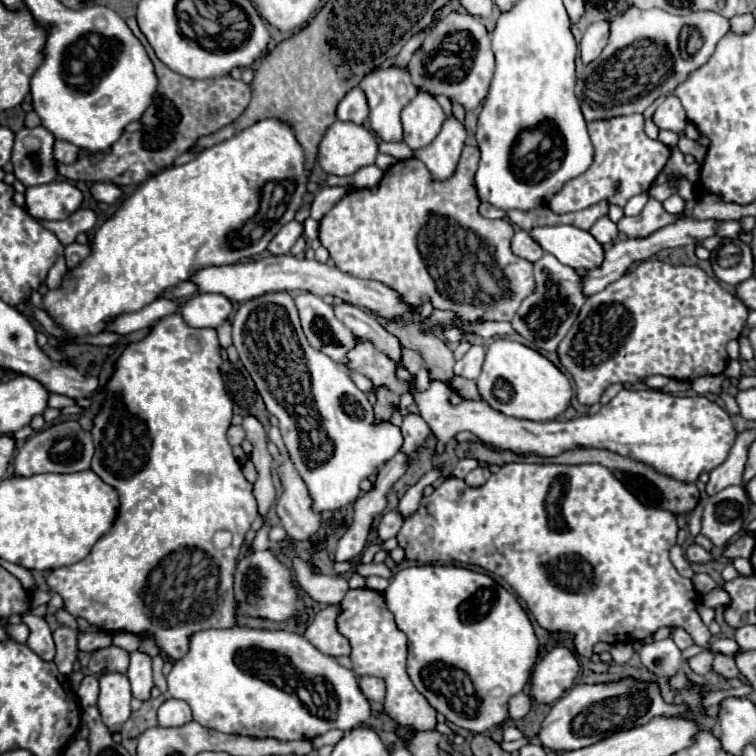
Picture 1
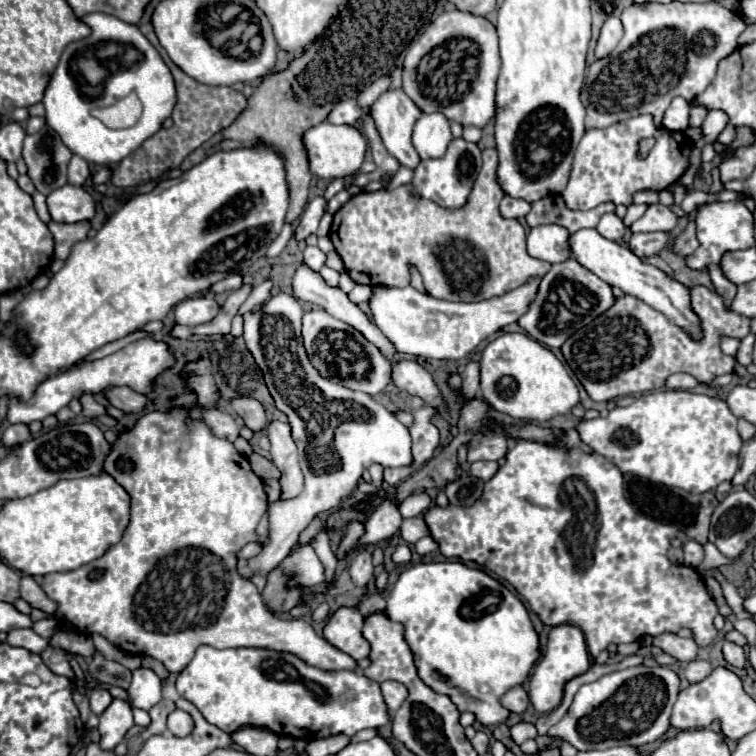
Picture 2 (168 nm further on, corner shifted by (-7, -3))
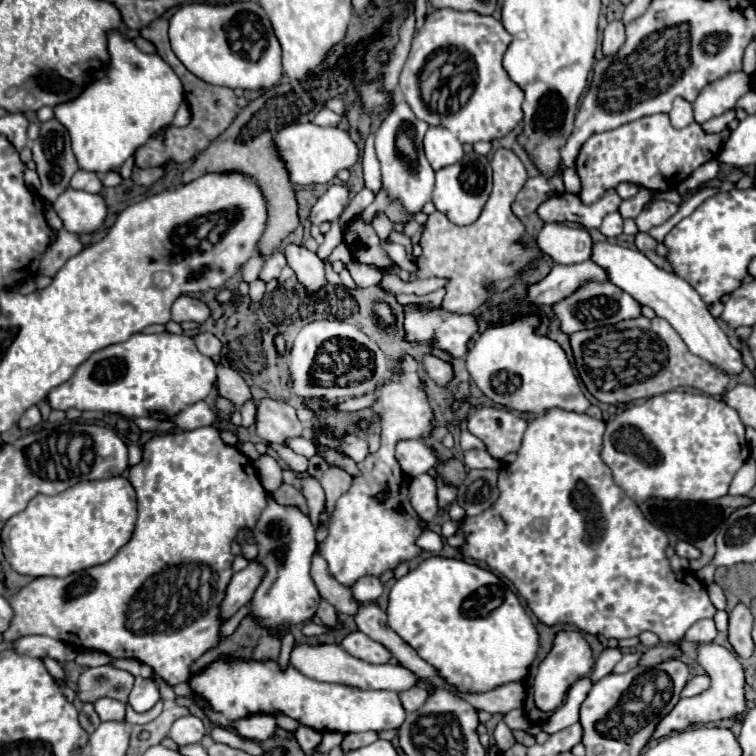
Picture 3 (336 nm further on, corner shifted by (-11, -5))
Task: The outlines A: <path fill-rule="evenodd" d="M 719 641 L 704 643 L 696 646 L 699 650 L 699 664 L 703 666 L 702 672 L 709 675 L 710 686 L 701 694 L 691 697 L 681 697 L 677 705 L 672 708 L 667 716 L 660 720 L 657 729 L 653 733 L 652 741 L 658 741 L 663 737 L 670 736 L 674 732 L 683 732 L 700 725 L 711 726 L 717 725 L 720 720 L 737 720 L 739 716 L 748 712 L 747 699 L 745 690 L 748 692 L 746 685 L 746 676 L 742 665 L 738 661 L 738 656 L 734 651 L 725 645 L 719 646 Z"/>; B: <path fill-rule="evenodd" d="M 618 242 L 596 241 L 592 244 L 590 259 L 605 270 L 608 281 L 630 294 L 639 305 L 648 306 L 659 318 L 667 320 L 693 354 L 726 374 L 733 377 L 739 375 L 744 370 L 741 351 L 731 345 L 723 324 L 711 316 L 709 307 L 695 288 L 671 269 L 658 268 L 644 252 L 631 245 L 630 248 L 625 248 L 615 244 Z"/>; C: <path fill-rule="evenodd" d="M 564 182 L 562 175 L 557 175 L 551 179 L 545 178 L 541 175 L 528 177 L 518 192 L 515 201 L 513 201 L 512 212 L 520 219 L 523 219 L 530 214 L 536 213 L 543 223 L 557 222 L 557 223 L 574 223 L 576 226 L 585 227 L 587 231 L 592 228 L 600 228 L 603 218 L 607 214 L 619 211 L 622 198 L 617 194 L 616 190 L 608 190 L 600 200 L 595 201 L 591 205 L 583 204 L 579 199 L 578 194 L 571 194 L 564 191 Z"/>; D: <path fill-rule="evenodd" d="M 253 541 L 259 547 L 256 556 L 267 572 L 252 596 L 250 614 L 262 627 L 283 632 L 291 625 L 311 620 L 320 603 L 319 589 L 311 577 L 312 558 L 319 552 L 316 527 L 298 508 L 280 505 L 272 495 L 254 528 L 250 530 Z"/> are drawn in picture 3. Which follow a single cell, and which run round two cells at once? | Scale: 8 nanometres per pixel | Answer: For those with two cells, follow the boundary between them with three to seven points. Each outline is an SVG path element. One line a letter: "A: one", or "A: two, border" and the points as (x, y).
A: one
B: one
C: two, border (563, 191), (547, 197), (536, 208), (536, 212)
D: one

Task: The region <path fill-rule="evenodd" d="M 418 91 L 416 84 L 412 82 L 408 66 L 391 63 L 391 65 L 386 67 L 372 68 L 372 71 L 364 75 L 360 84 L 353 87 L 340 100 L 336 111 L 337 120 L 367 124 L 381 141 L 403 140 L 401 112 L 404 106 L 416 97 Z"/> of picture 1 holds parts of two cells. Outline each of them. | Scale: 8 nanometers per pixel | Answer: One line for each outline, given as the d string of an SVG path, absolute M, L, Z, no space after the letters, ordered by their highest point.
M391 63L386 67L375 67L372 71L366 73L357 85L362 90L370 107L370 116L368 126L371 131L377 135L381 141L400 141L403 140L403 125L401 123L401 112L404 106L416 97L418 88L412 82L412 76L408 66Z
M358 86L346 93L336 111L337 120L357 124L368 124L369 116L370 107L368 107L367 97Z

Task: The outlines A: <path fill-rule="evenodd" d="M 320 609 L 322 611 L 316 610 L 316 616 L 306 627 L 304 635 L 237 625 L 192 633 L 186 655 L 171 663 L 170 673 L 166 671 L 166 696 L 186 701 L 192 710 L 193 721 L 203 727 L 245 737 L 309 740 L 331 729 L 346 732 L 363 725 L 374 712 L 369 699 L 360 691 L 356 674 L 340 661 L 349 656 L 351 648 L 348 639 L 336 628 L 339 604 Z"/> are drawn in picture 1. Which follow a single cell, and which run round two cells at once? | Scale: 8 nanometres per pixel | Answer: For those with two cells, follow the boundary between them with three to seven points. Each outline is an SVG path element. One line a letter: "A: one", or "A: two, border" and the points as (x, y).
A: two, border (303, 636), (321, 652), (339, 659)

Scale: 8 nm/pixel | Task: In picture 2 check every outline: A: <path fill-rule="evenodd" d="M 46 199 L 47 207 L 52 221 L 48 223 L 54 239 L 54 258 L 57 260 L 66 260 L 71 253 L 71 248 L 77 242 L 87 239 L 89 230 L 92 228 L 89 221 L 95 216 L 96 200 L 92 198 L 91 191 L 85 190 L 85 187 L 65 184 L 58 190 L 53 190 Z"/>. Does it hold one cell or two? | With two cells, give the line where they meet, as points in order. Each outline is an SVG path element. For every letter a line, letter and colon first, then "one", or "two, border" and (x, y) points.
A: two, border (52, 221), (66, 223), (88, 221)

